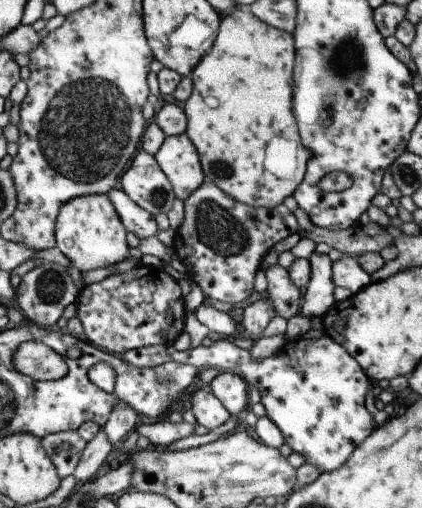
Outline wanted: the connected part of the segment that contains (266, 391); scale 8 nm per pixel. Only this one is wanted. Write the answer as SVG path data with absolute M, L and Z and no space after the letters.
M326 335L319 339L298 338L287 339L283 346L274 355L262 359L252 359L249 349L241 349L225 337L218 337L209 347L197 346L185 352L178 351L174 345L148 346L140 350L129 351L123 358L136 367L157 368L168 362L192 364L200 370L216 368L225 372L226 368L234 369L250 386L257 389L261 395L261 403L270 416L282 430L285 443L293 452L299 453L307 459L308 464L315 465L322 474L340 470L357 450L374 433L374 417L366 409L366 393L373 382L369 375L362 369L361 363L337 340Z

